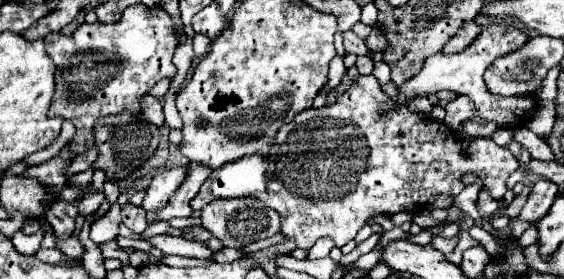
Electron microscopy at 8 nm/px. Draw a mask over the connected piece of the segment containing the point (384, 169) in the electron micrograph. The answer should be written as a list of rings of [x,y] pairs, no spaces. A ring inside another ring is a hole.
[[[369,75],[359,77],[341,97],[337,97],[335,103],[319,109],[311,107],[297,115],[289,125],[283,125],[277,131],[267,159],[261,155],[249,155],[215,169],[193,197],[191,207],[193,211],[199,211],[213,199],[221,197],[257,197],[279,213],[281,233],[293,239],[299,249],[309,251],[319,237],[331,237],[337,247],[343,247],[355,239],[357,231],[375,215],[393,215],[399,211],[417,213],[417,209],[427,205],[431,197],[455,197],[465,189],[461,177],[469,173],[481,179],[483,191],[487,191],[493,199],[503,199],[507,193],[507,179],[513,171],[517,171],[517,167],[519,161],[507,149],[495,145],[493,139],[477,137],[463,143],[463,139],[459,139],[457,133],[443,123],[419,119],[417,113],[411,113],[407,105],[395,107],[393,101],[383,93],[379,81]],[[385,105],[389,109],[379,113],[379,109]]]

